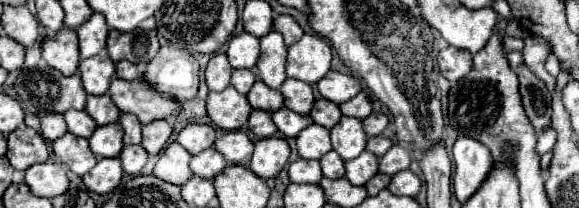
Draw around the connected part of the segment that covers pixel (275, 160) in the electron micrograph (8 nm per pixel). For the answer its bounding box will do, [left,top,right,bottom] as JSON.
[250,137,290,179]

